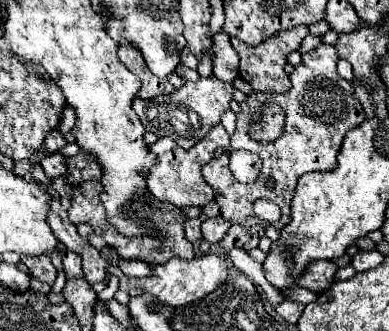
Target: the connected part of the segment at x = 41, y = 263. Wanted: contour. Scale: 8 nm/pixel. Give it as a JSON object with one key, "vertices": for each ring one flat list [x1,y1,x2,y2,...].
{"vertices":[[20,256,20,260,28,266,30,276,34,276,50,286,54,284,58,272,56,272,54,264,50,262,50,256]]}

